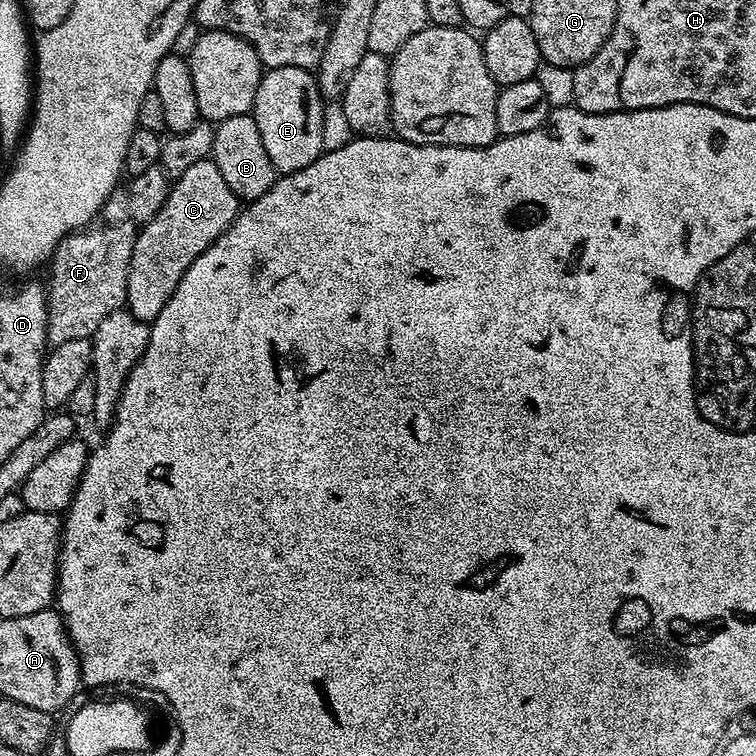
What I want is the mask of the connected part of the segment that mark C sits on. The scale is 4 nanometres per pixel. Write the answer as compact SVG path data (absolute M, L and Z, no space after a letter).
M211 158L194 162L194 166L186 170L186 174L175 177L171 181L162 210L158 210L158 214L154 214L154 218L150 218L150 222L143 225L136 233L126 286L126 307L134 314L134 318L145 322L156 319L162 306L166 306L170 294L178 290L178 282L182 282L182 274L186 274L186 270L190 270L192 263L232 225L241 207L241 201L236 199L234 190L226 186L222 173Z

